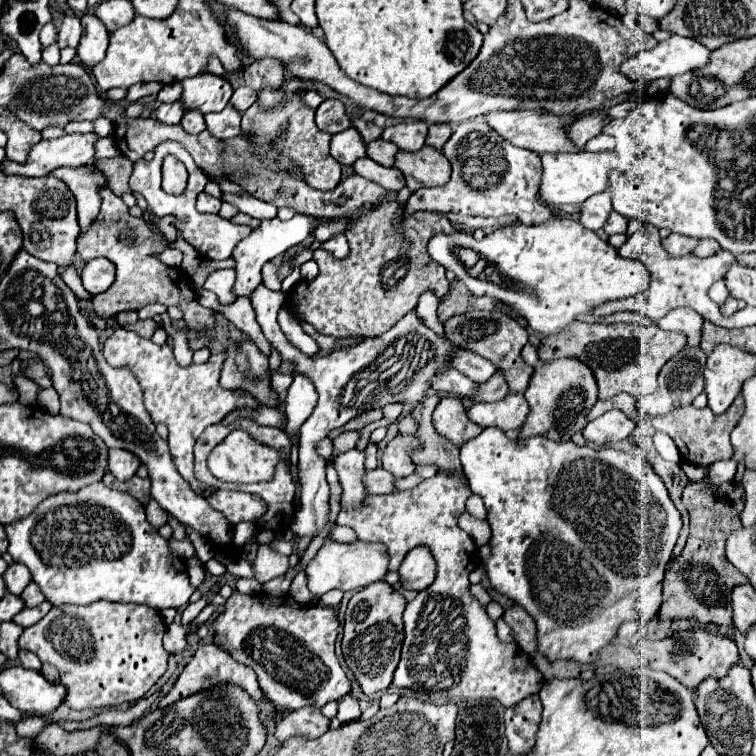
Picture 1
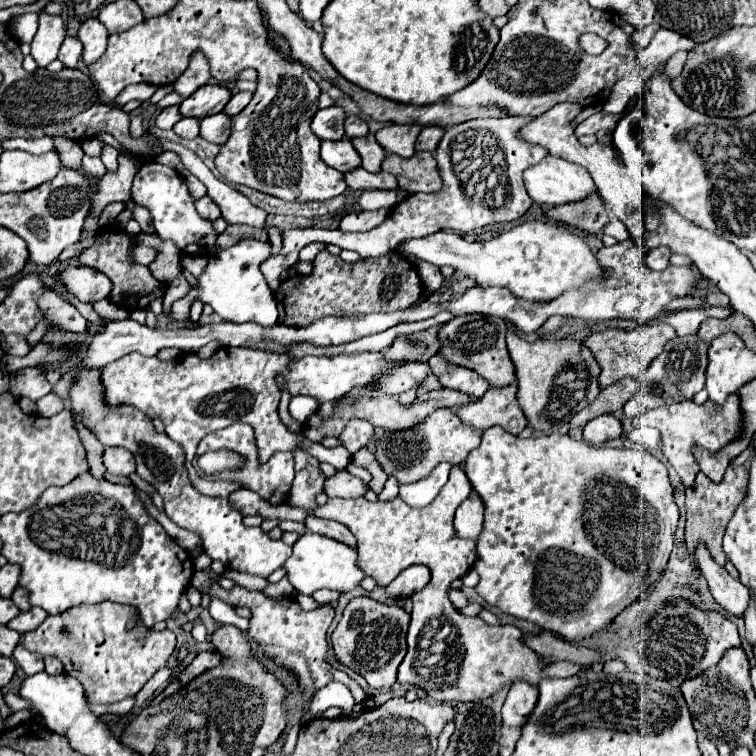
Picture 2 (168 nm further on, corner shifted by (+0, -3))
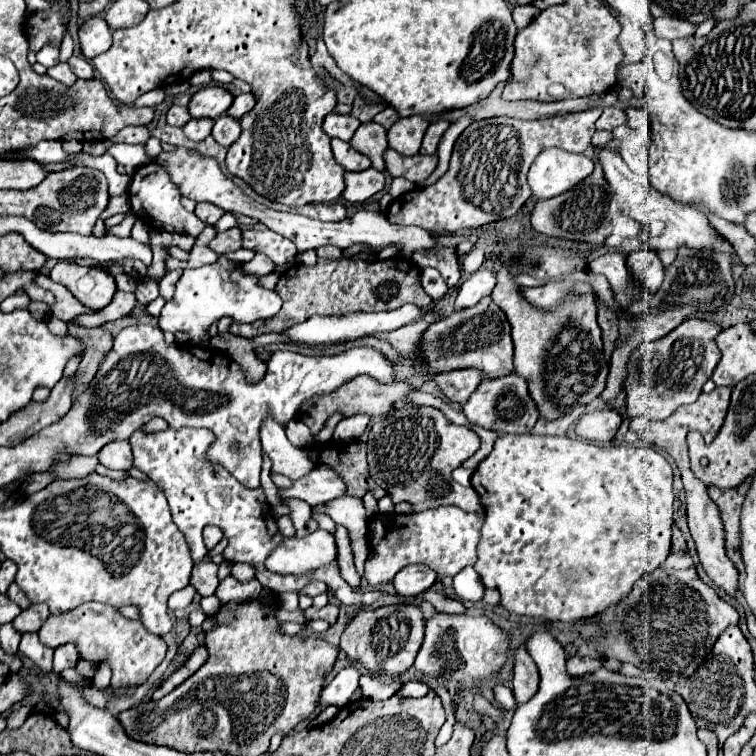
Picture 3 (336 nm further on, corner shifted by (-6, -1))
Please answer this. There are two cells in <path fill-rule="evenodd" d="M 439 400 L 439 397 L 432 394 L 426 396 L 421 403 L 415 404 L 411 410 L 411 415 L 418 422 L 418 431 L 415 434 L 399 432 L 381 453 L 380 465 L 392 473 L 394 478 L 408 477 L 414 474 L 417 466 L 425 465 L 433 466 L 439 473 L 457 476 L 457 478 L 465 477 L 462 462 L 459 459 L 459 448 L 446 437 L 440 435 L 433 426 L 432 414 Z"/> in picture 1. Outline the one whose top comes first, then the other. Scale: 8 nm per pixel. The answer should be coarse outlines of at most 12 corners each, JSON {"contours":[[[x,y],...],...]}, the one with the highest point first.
{"contours":[[[440,398],[415,404],[417,466],[464,478],[459,448],[436,431],[432,414]],[[399,432],[381,453],[380,465],[394,478],[417,467],[413,454],[422,445],[415,434]]]}

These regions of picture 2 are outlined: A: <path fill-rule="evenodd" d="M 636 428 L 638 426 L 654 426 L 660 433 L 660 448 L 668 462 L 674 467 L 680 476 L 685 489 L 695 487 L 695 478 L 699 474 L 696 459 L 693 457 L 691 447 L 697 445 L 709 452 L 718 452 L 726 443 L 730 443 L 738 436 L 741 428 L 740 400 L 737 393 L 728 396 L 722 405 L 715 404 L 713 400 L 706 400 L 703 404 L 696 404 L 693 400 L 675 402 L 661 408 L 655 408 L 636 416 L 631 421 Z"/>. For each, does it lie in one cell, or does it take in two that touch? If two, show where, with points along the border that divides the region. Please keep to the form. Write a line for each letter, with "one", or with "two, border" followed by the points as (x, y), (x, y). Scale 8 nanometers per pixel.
A: one

